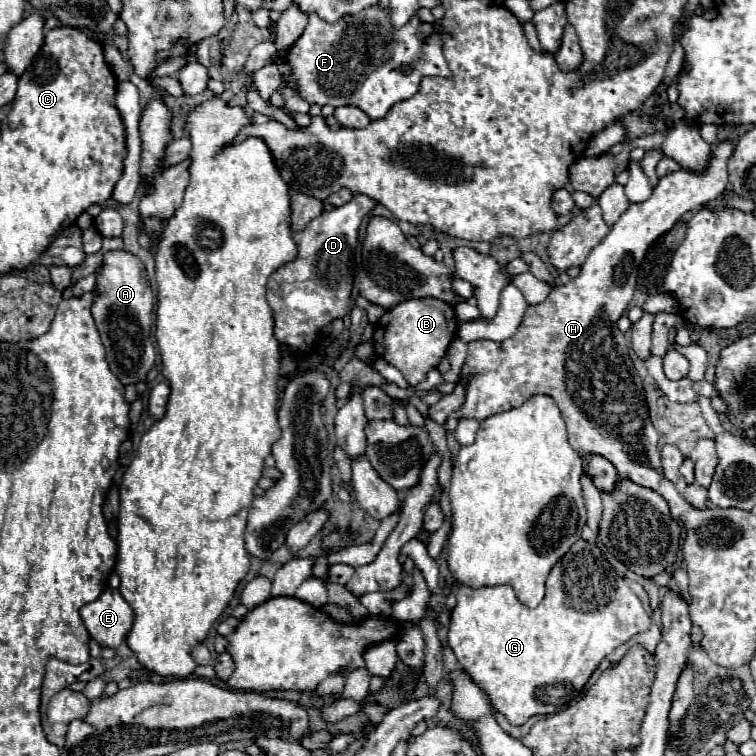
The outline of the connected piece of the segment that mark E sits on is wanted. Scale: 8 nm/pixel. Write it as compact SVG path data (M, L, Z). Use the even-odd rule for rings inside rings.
M104 589L102 595L92 601L92 603L86 603L82 609L80 609L80 617L90 633L90 637L94 641L100 643L100 647L110 647L110 649L116 649L128 635L132 623L134 623L134 611L132 607L124 601L124 597L120 595L118 589Z

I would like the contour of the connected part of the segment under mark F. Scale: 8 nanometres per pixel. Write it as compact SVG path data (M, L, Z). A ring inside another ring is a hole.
M378 5L344 17L338 23L326 23L312 13L306 31L288 53L288 63L298 77L302 99L334 107L354 105L376 121L384 119L398 101L416 95L422 77L450 77L440 37L432 35L420 43L416 35L418 25L420 19L412 17L404 29L396 31L390 25L388 9L380 9Z

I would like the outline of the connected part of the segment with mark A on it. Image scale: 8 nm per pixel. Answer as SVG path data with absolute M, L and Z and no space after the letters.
M126 249L108 251L102 257L102 267L96 271L92 317L106 347L106 359L110 371L124 383L138 383L146 379L146 373L154 365L156 349L150 341L154 295L146 279L142 261Z

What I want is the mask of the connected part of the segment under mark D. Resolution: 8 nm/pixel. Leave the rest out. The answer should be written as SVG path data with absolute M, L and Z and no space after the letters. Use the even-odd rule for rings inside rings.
M354 195L346 205L334 207L330 211L322 211L316 219L312 219L302 231L292 231L292 239L298 247L298 255L294 261L284 263L268 277L266 299L274 315L274 337L282 347L288 347L294 353L308 353L320 341L322 329L330 325L334 319L342 319L350 313L350 295L352 295L352 269L350 263L354 259L354 249L358 241L358 229L362 217L370 213L376 203L366 195Z

